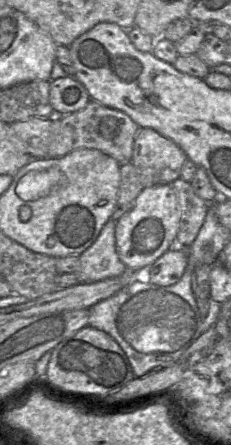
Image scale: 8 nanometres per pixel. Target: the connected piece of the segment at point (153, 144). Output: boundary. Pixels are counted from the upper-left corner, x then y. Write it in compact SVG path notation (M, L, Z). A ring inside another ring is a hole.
M140 128L133 146L130 162L134 165L143 186L171 185L180 178L184 163L188 159L185 152L172 140L161 135L152 128Z

